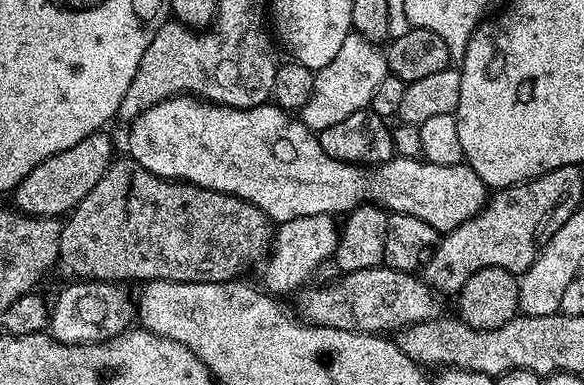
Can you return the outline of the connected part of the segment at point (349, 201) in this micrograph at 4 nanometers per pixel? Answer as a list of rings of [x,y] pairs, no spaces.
[[[178,96],[157,102],[151,108],[144,110],[139,117],[132,119],[128,123],[128,126],[128,157],[138,162],[143,168],[147,168],[147,172],[174,182],[190,182],[191,185],[198,186],[199,188],[207,188],[208,190],[223,192],[224,194],[230,194],[236,198],[247,200],[251,204],[255,204],[255,208],[262,210],[268,218],[277,224],[286,222],[287,220],[299,220],[299,216],[319,216],[320,214],[345,216],[357,206],[372,204],[394,214],[406,214],[407,216],[415,216],[418,220],[427,220],[427,224],[431,224],[431,228],[435,228],[439,232],[448,232],[459,228],[459,224],[471,220],[485,207],[487,201],[485,181],[465,162],[460,162],[459,164],[431,164],[421,158],[403,158],[400,156],[395,156],[390,162],[383,162],[374,165],[372,168],[366,168],[364,165],[354,164],[352,162],[337,162],[331,156],[327,156],[327,152],[323,152],[320,137],[314,131],[308,130],[301,122],[300,117],[294,116],[288,110],[281,109],[276,104],[253,106],[249,110],[240,110],[239,108],[231,108],[230,106],[218,106],[216,102],[207,102],[196,96]]]

